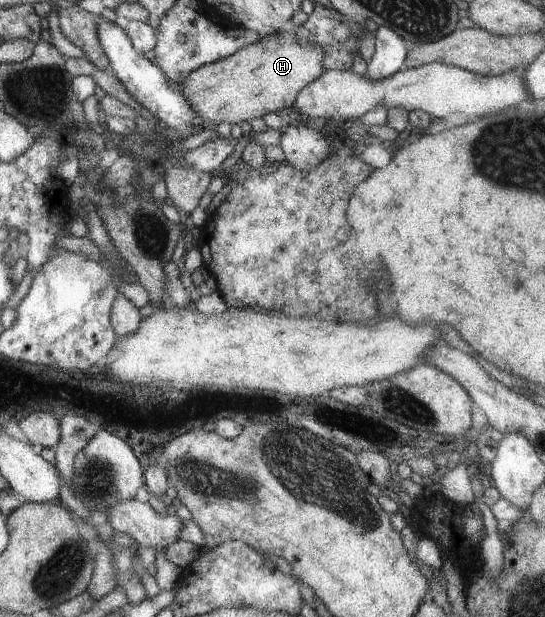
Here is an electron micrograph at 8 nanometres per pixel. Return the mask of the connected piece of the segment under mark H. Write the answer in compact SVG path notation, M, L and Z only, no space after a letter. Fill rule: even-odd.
M294 31L274 33L230 57L196 68L180 84L174 85L203 120L202 125L205 121L240 124L270 112L288 112L294 108L300 91L322 75L324 56L317 46L301 46Z

